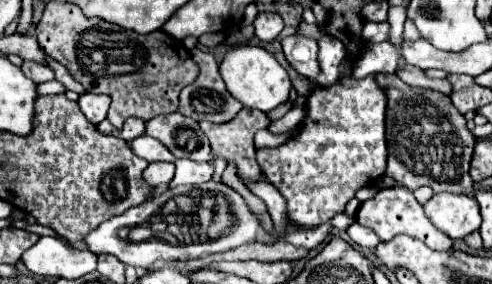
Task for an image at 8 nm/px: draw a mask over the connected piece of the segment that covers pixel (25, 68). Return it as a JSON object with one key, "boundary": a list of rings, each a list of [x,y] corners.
{"boundary":[[[22,62],[22,72],[28,76],[28,78],[32,78],[34,82],[38,82],[38,84],[42,84],[42,82],[48,82],[48,80],[54,80],[54,74],[52,74],[52,70],[48,70],[48,66],[40,66],[40,64],[36,64],[36,62]]]}

